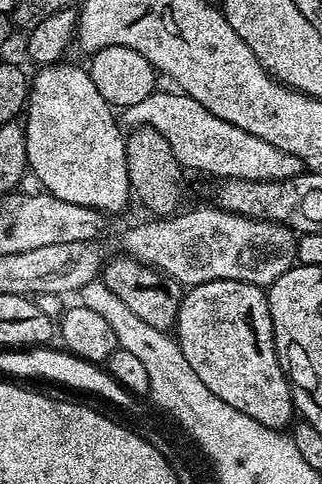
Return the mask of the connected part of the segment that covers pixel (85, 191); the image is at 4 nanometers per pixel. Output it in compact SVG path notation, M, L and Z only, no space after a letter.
M58 62L48 66L41 66L36 69L37 77L32 77L29 86L29 98L27 107L24 109L24 130L25 130L25 149L27 150L27 158L29 159L27 168L30 173L37 175L37 180L44 191L49 192L55 198L63 198L63 202L75 202L75 206L87 206L94 208L106 214L112 212L121 212L129 204L131 200L131 189L128 180L127 153L125 153L126 137L121 134L123 130L119 123L118 117L115 115L114 109L103 98L103 94L99 94L99 90L95 90L95 82L91 82L88 71L84 67L76 68L73 64L65 64L66 62Z

